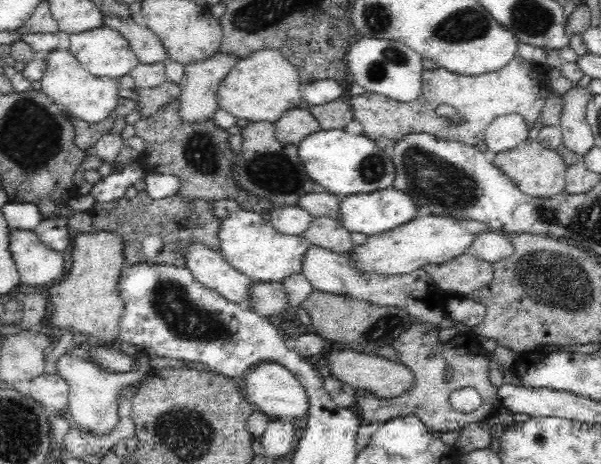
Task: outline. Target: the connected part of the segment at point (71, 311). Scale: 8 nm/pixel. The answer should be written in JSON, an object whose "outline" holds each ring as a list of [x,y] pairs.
{"outline":[[[109,231],[75,233],[70,249],[73,265],[67,277],[43,289],[53,306],[47,328],[69,329],[72,334],[85,335],[91,342],[103,345],[118,342],[118,319],[124,310],[124,301],[117,290],[117,278],[126,266],[123,239]]]}

